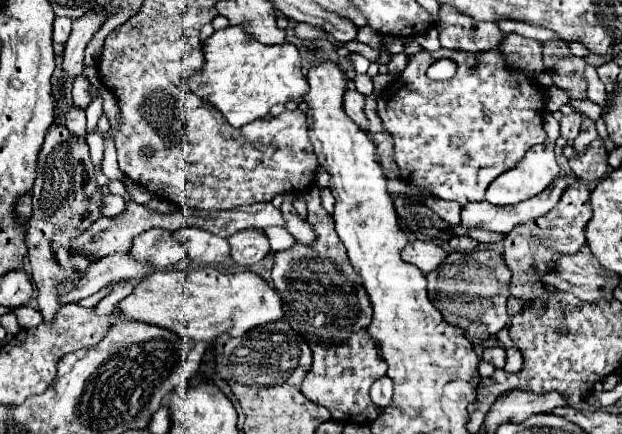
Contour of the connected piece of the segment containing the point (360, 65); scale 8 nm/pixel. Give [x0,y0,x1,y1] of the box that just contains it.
[341,50,370,74]

